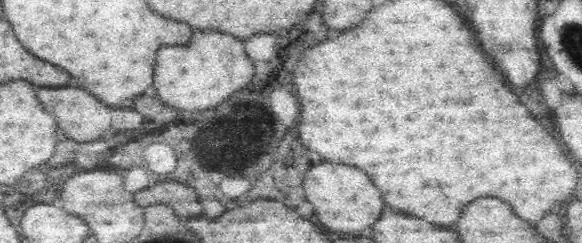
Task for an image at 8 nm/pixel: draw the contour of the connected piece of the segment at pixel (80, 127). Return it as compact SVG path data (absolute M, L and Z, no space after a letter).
M64 86L64 88L56 88L56 90L48 90L48 88L38 88L36 92L38 102L44 106L46 114L50 114L50 118L54 120L56 128L62 130L64 134L59 136L66 136L72 138L73 141L79 143L95 142L96 138L100 138L101 134L107 132L110 128L128 129L135 127L138 122L132 110L128 108L112 108L113 105L106 106L104 102L92 98L92 94L84 92L84 90L76 90L72 86Z

